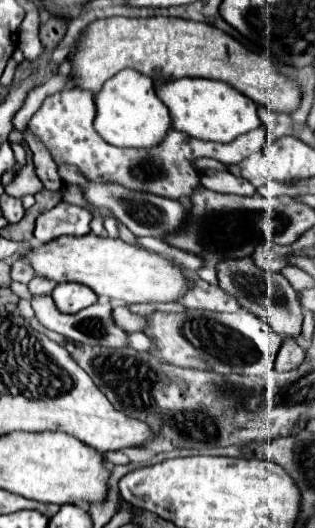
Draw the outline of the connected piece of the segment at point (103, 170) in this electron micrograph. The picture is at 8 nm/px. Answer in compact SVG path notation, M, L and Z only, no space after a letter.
M63 89L43 101L39 111L29 119L27 127L47 145L55 163L77 165L79 171L91 181L117 181L129 189L149 191L169 199L185 199L195 189L195 177L191 161L195 157L213 157L225 165L241 163L249 155L263 149L267 143L267 129L261 125L255 131L239 135L233 143L215 143L193 139L183 131L171 129L167 139L155 149L121 149L103 141L93 127L95 99L93 93L83 89Z

